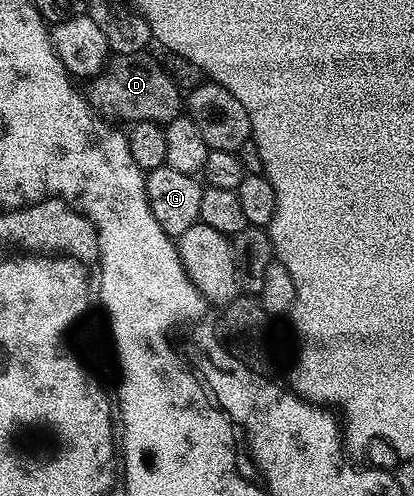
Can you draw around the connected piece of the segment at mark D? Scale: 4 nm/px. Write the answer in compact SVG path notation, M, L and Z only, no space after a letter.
M116 55L103 73L91 82L93 109L105 118L121 117L124 123L159 121L167 123L182 113L182 90L159 60L149 55Z

